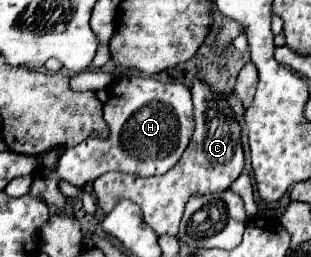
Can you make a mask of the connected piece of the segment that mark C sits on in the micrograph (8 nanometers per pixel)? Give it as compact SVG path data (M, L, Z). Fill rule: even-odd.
M203 81L193 83L191 95L195 105L197 125L191 143L185 149L185 155L175 163L173 169L169 169L165 175L159 177L135 177L119 171L97 177L93 183L93 191L97 197L97 205L103 211L103 217L111 213L111 209L119 199L131 199L141 207L145 223L155 231L157 237L161 235L177 237L179 221L191 197L225 191L241 175L245 165L243 147L241 147L241 127L237 125L227 101L221 95L215 95L211 87Z

